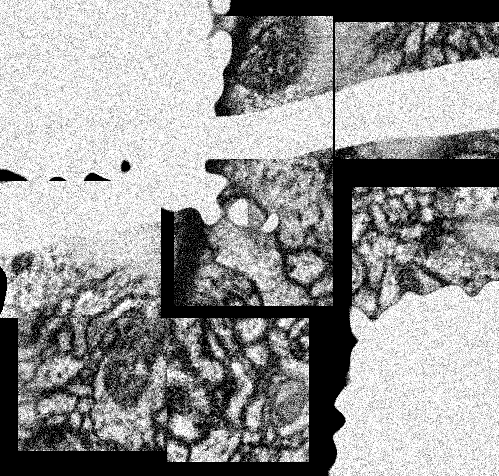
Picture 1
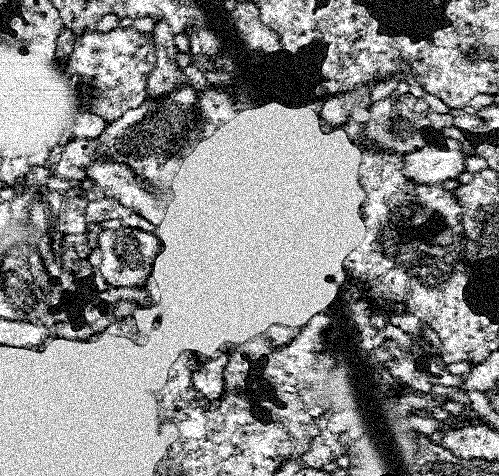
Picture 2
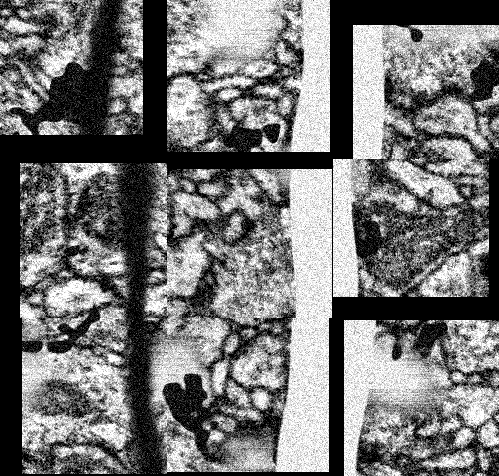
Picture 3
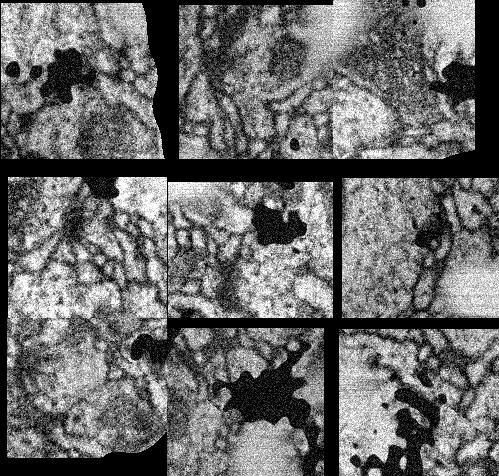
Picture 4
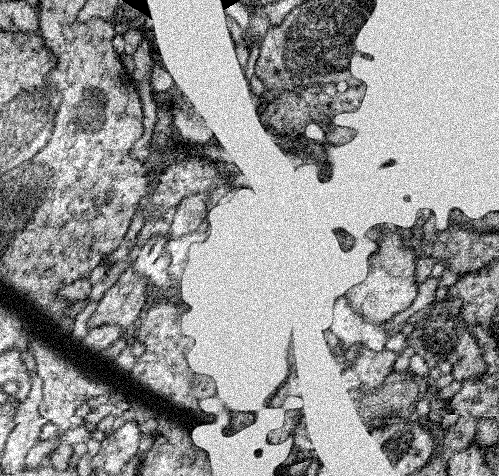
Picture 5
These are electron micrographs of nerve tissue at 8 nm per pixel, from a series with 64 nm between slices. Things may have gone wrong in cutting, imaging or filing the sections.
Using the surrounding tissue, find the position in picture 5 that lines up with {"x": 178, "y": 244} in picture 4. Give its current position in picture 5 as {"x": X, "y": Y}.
{"x": 394, "y": 373}

